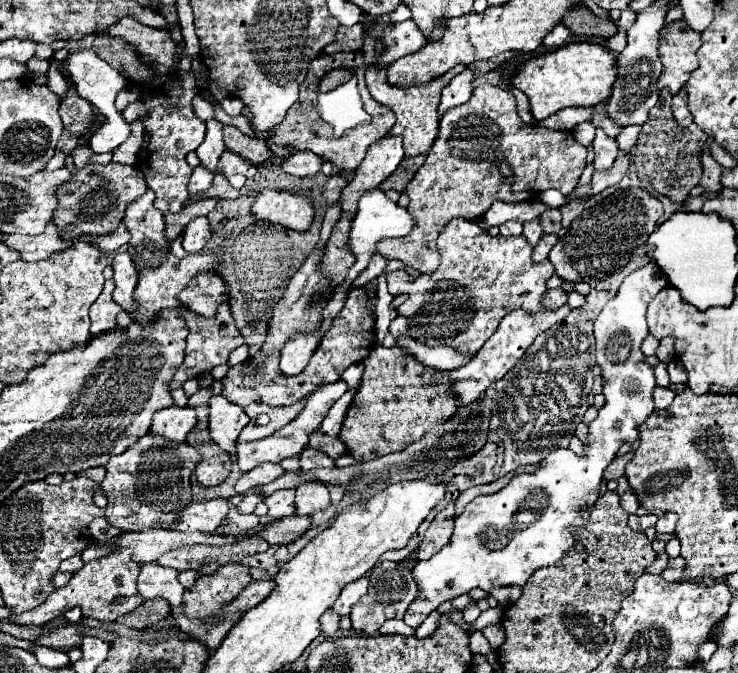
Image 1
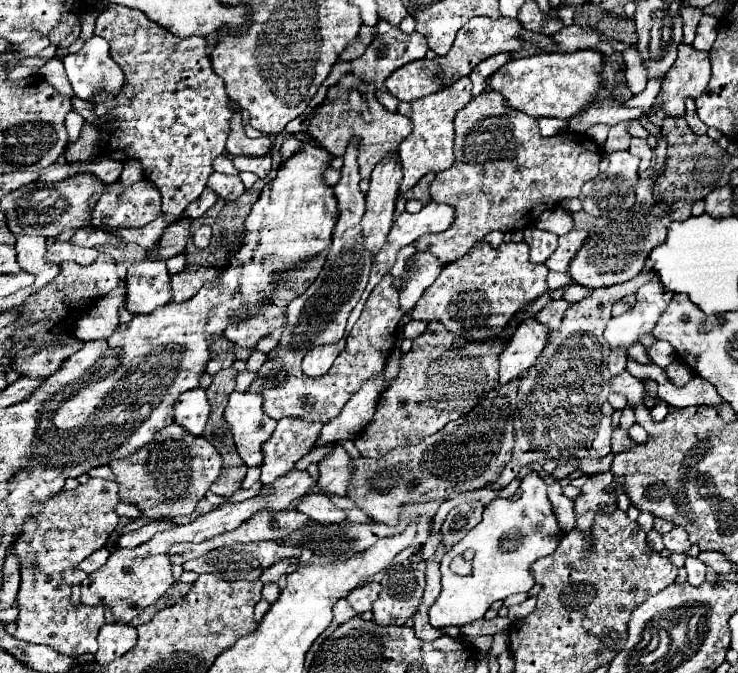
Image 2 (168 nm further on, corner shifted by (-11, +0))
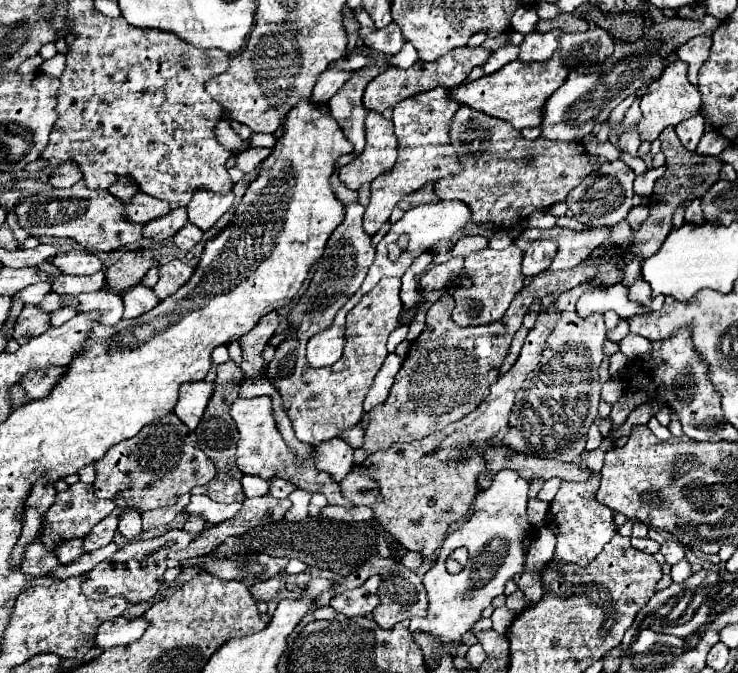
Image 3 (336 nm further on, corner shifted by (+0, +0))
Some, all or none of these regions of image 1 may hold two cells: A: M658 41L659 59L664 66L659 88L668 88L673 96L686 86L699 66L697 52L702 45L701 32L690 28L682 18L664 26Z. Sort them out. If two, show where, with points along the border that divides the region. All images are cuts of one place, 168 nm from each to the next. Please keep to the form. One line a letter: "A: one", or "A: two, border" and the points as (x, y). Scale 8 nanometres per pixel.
A: one

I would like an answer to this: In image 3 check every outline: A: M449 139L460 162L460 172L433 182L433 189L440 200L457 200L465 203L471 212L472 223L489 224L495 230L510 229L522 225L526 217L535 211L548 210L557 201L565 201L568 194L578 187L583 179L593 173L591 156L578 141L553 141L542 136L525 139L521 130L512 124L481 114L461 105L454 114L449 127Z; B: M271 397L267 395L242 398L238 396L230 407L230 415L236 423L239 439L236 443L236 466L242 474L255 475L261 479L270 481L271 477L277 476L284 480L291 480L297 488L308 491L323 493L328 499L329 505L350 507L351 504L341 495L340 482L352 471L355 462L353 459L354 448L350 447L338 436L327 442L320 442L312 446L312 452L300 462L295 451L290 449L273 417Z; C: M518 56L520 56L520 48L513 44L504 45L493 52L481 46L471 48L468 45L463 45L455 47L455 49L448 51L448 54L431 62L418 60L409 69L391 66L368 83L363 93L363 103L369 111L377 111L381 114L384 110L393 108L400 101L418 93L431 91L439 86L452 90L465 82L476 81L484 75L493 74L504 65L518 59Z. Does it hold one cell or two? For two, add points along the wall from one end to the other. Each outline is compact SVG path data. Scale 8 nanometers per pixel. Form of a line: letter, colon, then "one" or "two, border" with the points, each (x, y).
A: one
B: two, border (312, 450), (314, 453), (314, 464), (326, 471), (339, 483)
C: two, border (493, 52), (466, 76), (465, 81)

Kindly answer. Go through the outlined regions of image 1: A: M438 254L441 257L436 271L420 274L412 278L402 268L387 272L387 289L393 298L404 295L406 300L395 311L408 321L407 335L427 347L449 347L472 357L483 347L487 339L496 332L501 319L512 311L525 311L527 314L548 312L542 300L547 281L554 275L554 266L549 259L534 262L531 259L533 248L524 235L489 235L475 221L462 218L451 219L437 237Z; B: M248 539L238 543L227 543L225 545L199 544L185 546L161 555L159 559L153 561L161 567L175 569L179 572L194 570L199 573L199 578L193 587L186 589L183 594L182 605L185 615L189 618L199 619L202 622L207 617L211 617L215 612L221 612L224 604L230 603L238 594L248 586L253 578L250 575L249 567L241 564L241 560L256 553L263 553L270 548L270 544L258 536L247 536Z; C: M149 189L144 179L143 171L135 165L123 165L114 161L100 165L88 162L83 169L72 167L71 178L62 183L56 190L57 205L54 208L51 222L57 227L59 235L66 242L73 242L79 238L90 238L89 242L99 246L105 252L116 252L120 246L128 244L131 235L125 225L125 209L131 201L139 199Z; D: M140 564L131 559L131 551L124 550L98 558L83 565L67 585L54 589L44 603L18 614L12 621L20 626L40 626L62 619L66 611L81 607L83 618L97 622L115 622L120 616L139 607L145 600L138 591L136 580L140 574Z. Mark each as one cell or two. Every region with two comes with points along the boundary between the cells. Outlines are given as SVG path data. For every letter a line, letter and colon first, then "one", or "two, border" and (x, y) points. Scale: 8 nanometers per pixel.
A: one
B: two, border (240, 563), (225, 562), (215, 571), (199, 576)
C: two, border (123, 220), (107, 235), (103, 234), (90, 238)
D: one

